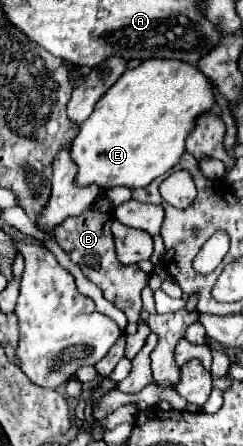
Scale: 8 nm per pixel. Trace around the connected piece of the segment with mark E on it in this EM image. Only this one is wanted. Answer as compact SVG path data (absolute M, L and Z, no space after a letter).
M147 59L135 69L127 69L119 81L97 101L95 111L87 121L79 125L79 133L71 143L71 159L77 165L75 185L87 187L97 185L99 189L113 187L147 187L153 179L165 175L173 165L179 163L185 151L185 137L195 125L195 119L211 109L215 103L209 79L193 65L173 59Z

